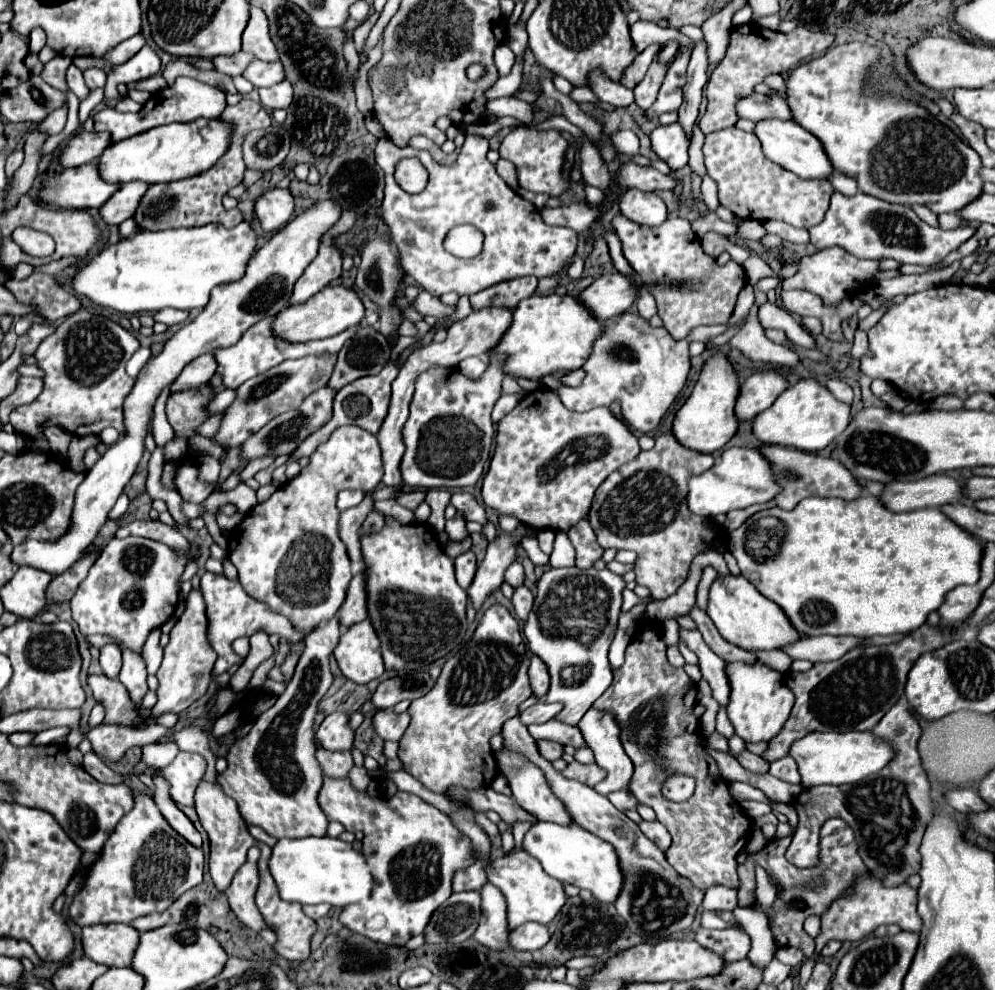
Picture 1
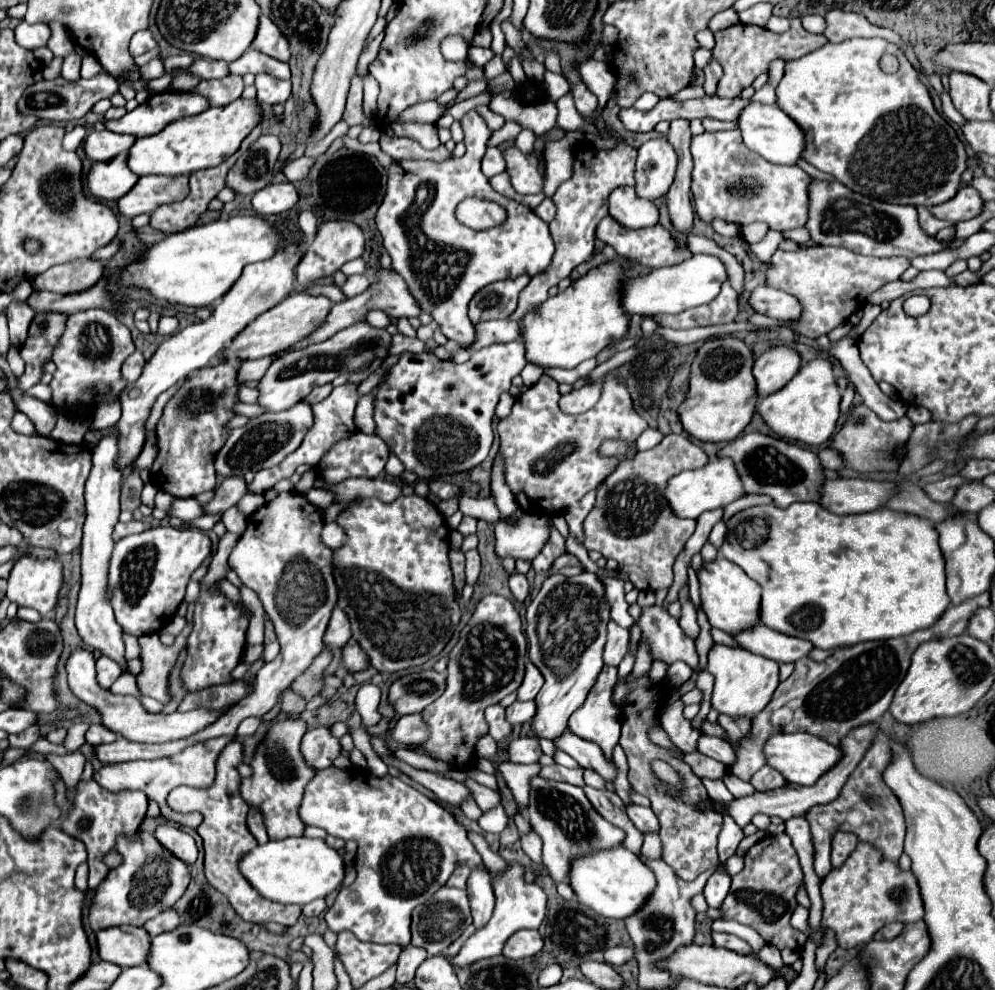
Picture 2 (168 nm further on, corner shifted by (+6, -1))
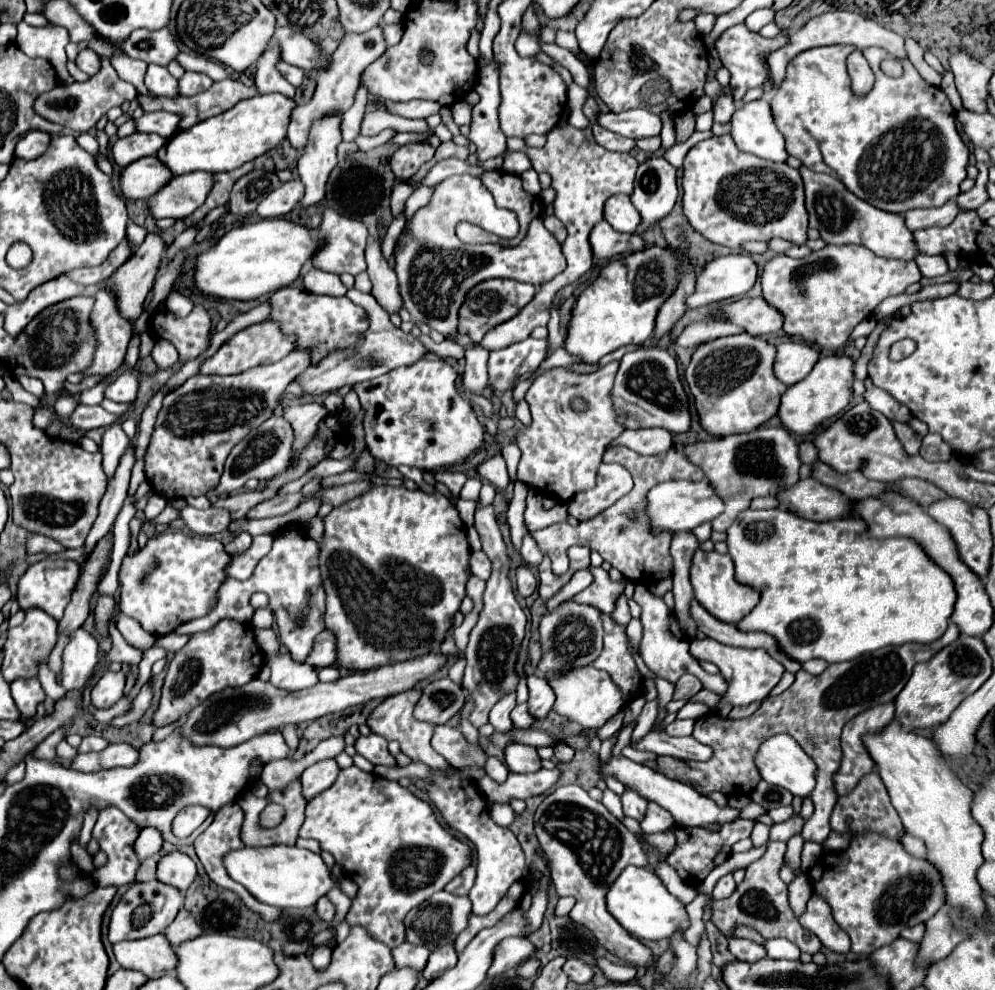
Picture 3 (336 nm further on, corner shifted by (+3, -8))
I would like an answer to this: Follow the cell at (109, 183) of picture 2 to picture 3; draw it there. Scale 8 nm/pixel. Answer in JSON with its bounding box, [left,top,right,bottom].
[120,156,170,200]

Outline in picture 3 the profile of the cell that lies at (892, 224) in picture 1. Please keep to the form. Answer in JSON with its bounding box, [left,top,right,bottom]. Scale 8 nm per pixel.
[800,168,920,260]

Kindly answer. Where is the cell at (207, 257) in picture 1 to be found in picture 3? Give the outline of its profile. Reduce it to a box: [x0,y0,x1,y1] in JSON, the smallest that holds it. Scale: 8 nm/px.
[194,218,314,300]

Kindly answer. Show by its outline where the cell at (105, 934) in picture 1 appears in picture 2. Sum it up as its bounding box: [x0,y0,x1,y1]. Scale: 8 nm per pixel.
[97,927,151,967]

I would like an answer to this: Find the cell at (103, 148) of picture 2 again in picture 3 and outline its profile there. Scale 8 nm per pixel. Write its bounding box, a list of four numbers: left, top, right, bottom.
[112,134,166,168]

